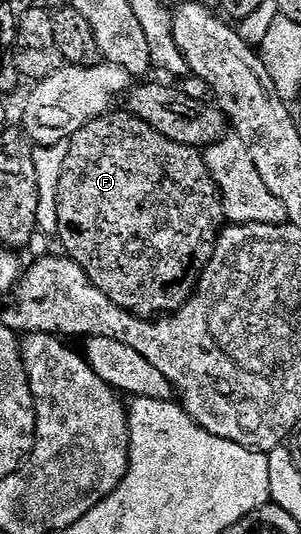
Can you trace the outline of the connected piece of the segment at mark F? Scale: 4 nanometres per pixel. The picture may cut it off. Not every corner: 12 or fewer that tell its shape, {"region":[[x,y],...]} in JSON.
{"region":[[111,111],[70,138],[65,256],[183,309],[227,224],[205,156]]}

